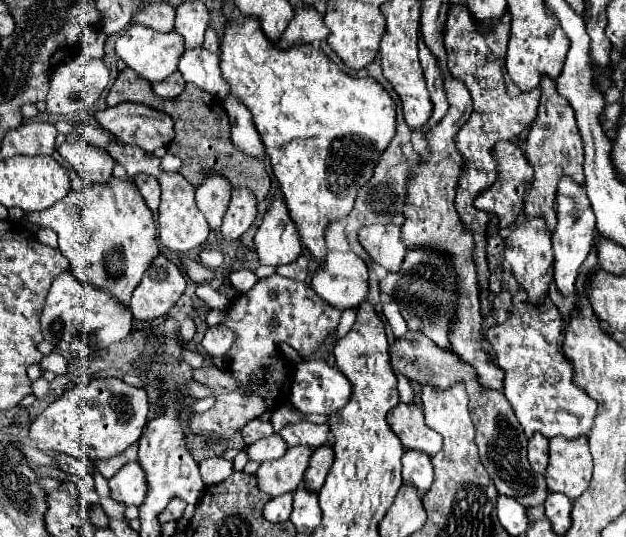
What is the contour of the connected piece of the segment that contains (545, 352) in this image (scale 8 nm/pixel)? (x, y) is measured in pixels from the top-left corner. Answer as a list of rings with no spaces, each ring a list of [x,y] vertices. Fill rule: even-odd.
[[[522,288],[512,296],[508,320],[486,330],[486,340],[492,346],[496,362],[506,372],[504,394],[528,438],[534,432],[540,432],[546,438],[578,438],[592,430],[596,402],[588,398],[584,390],[572,384],[572,364],[558,348],[560,336],[562,322],[554,302],[544,298],[542,304],[530,304]]]

